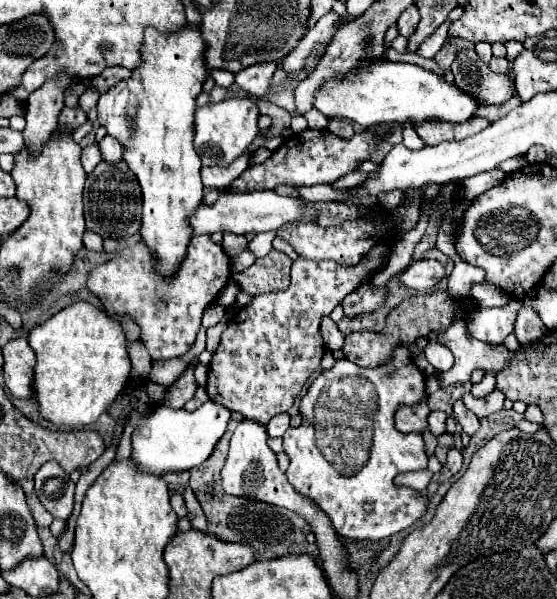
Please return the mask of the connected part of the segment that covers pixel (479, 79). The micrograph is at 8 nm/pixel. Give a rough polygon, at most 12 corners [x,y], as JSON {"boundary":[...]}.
{"boundary":[[472,49],[452,63],[456,87],[482,105],[514,93]]}

